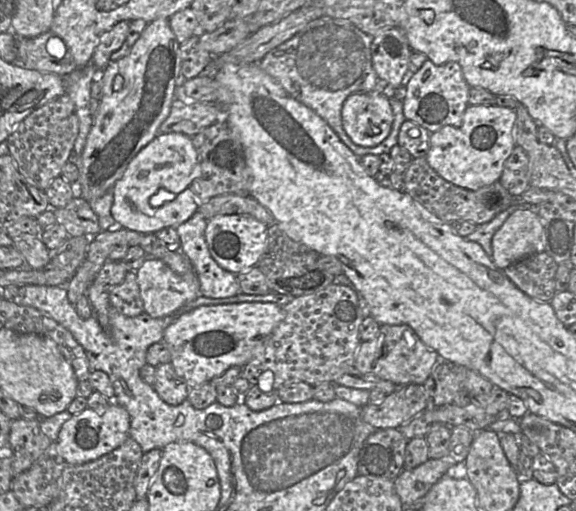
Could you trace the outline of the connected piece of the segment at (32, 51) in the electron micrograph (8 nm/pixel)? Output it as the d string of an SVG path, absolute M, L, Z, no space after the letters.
M45 32L35 38L17 39L18 65L30 70L52 72L67 75L78 67L69 51L62 58L50 55L46 50L49 39L56 37L52 32Z

